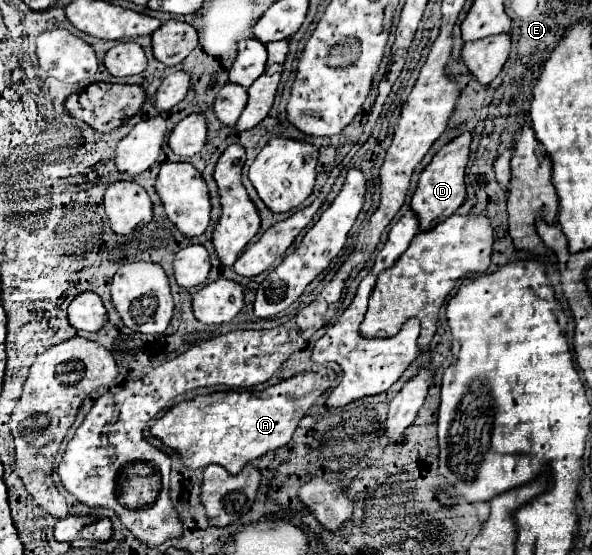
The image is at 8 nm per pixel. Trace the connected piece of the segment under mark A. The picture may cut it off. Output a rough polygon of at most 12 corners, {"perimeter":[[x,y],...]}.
{"perimeter":[[336,374],[200,394],[150,434],[238,474],[288,444]]}

